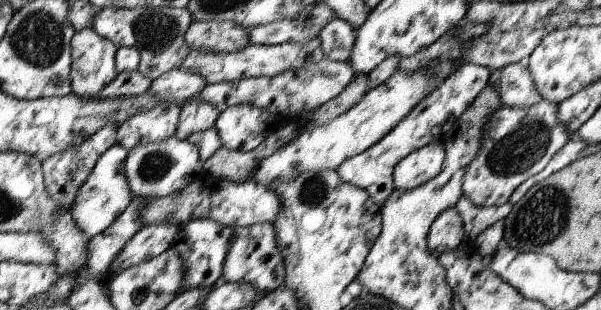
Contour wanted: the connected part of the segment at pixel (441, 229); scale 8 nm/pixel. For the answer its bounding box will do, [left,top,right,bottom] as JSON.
[427,207,464,257]

